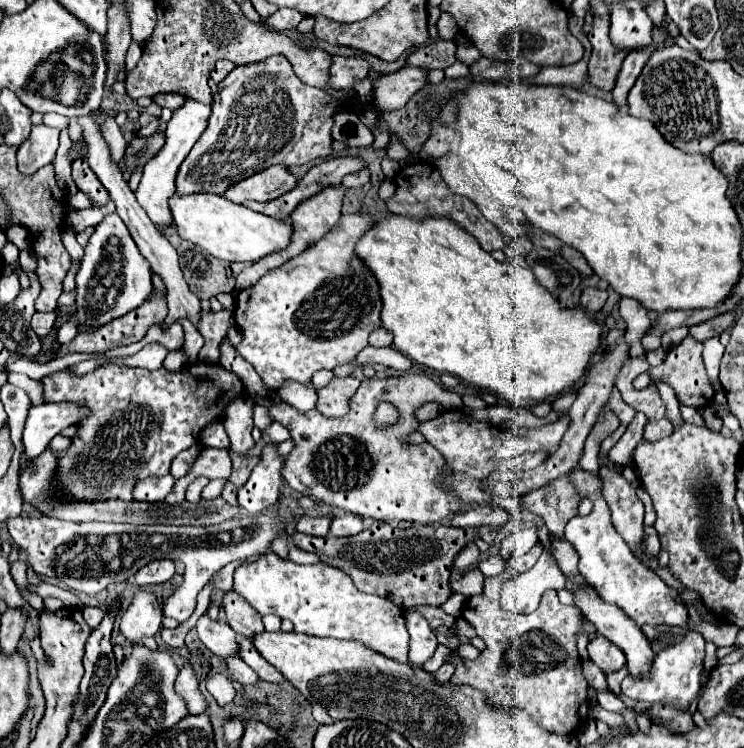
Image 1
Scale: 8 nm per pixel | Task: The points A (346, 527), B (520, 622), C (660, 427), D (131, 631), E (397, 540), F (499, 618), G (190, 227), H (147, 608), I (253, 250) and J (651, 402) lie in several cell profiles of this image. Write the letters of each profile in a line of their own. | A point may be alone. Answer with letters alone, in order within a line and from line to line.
A
B F
C
D H
E
G I
J

